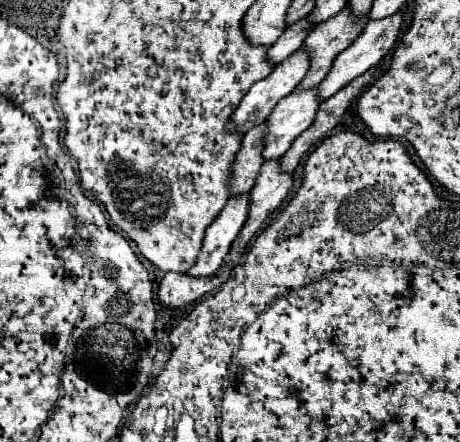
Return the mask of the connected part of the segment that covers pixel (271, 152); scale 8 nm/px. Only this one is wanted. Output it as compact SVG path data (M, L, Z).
M316 87L308 91L292 91L282 101L278 101L276 109L266 119L264 129L264 161L272 161L282 157L292 141L306 131L320 107Z

